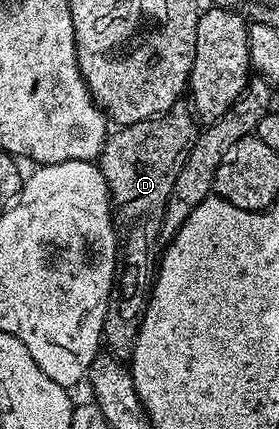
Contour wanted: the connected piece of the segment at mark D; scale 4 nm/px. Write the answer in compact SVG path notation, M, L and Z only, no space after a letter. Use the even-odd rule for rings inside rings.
M177 106L152 120L127 124L116 131L113 137L106 139L99 157L99 167L115 209L121 263L115 281L119 294L109 297L103 344L108 355L125 362L133 355L135 338L139 334L139 326L143 326L149 305L155 279L155 253L161 240L163 214L171 198L171 186L175 186L175 178L179 178L183 162L187 162L187 154L191 154L197 142L199 124L192 111L184 112L181 106Z

